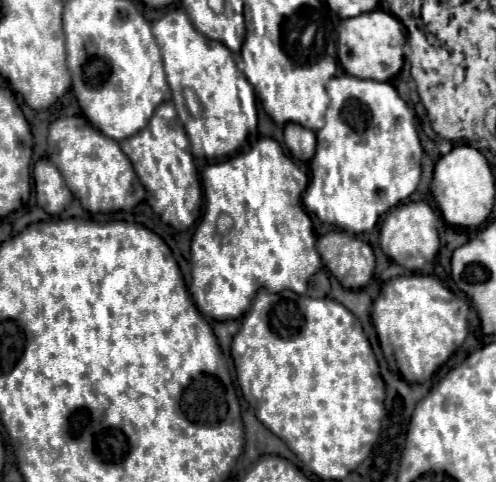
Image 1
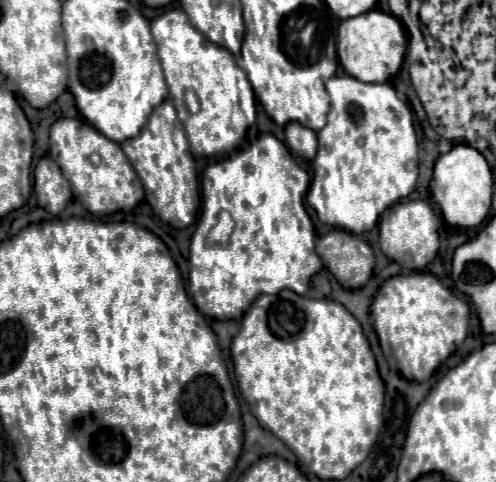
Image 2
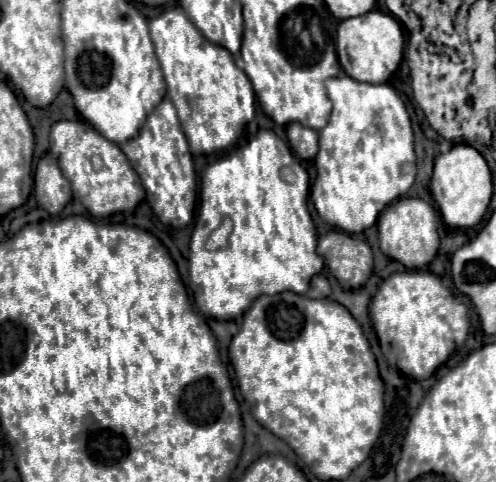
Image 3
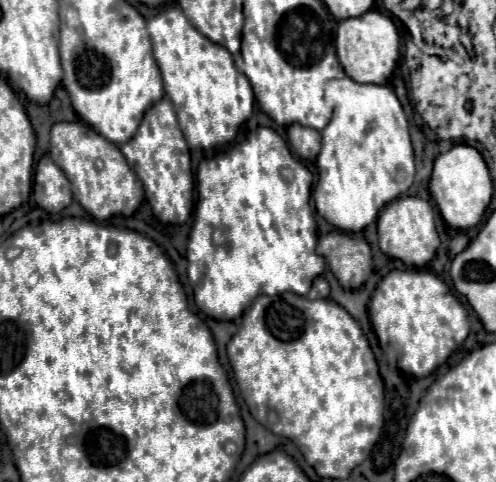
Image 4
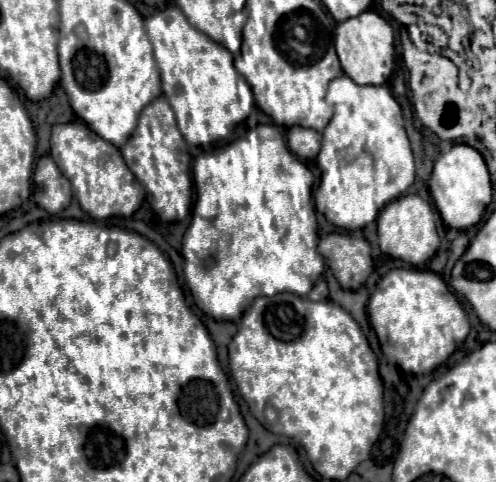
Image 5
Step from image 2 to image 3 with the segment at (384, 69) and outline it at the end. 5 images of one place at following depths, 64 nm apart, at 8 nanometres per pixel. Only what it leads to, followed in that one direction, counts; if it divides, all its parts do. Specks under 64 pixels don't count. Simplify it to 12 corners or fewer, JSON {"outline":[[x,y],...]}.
{"outline":[[378,10],[342,20],[346,74],[384,84],[400,66],[398,20]]}

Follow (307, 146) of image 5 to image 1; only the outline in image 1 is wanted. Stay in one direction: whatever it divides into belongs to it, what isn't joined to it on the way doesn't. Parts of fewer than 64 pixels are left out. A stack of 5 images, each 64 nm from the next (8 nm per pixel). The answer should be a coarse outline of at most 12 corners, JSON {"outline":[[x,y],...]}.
{"outline":[[286,124],[284,144],[292,158],[308,162],[316,134],[300,124]]}

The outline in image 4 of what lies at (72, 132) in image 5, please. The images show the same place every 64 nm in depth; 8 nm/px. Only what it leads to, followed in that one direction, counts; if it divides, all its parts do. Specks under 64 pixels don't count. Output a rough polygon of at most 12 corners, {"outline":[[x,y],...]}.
{"outline":[[58,122],[50,156],[94,220],[130,216],[144,188],[120,148]]}

